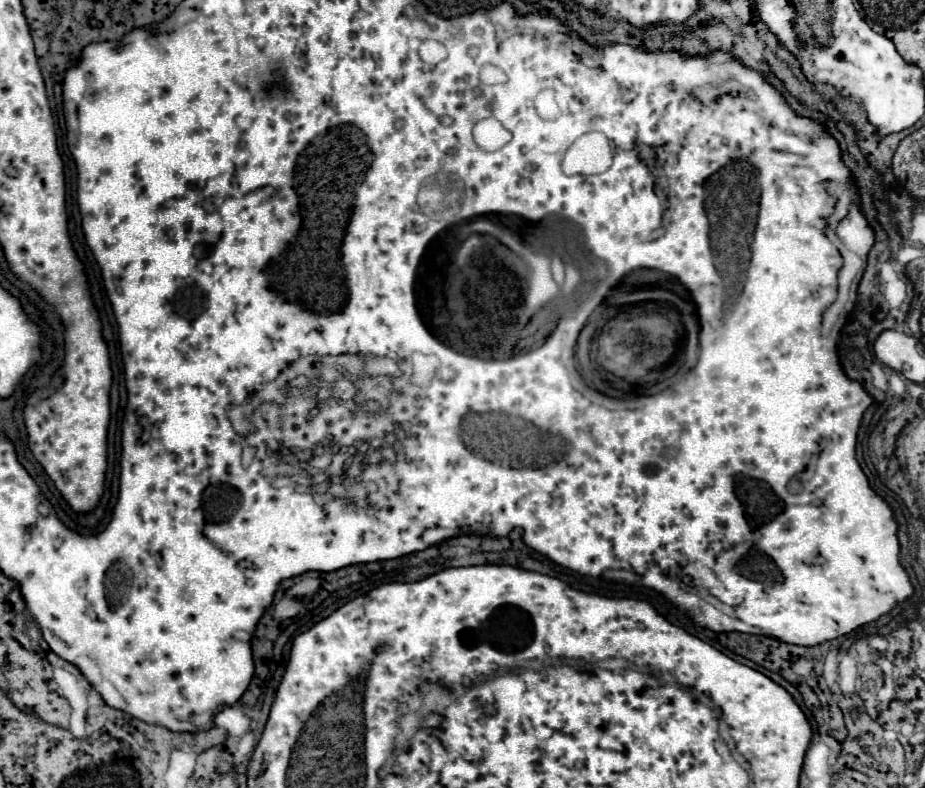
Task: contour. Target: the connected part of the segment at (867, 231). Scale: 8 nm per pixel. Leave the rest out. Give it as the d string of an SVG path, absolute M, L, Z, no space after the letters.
M857 212L857 216L845 216L835 232L841 238L841 242L847 246L847 250L857 252L863 260L867 258L867 252L871 250L875 238L873 238L873 230L869 228L861 212Z

